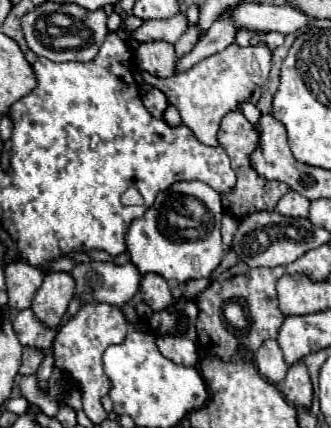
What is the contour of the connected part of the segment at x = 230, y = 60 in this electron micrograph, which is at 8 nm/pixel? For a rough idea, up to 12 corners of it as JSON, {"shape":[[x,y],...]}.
{"shape":[[264,42],[170,78],[142,72],[206,146],[270,72]]}

